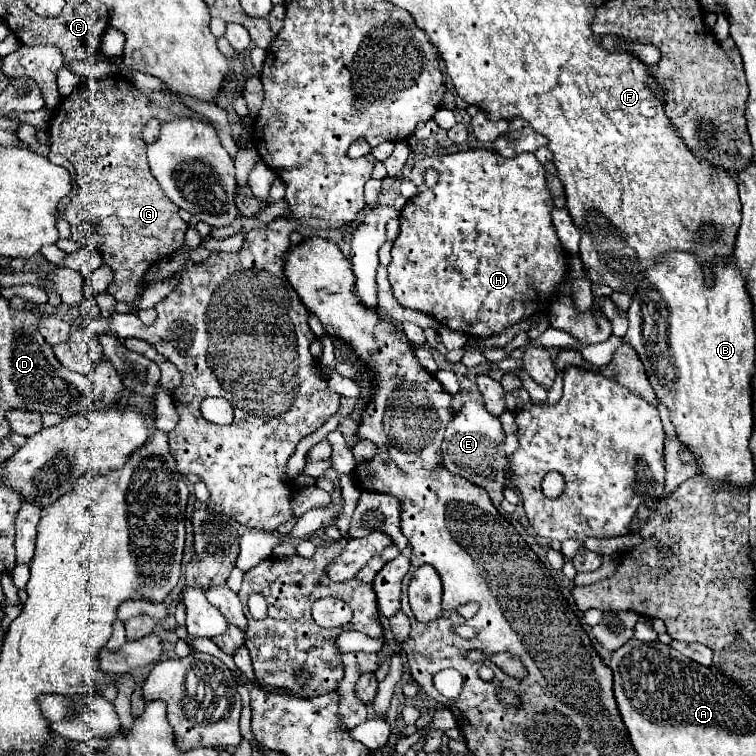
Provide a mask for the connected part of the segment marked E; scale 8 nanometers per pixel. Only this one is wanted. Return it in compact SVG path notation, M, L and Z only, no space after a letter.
M465 402L459 412L453 414L453 420L447 424L445 438L443 438L443 464L453 474L459 474L467 480L477 482L487 490L491 500L499 504L503 496L503 482L507 482L507 456L501 452L499 444L503 442L503 430L499 418L489 414L483 406L483 402Z

